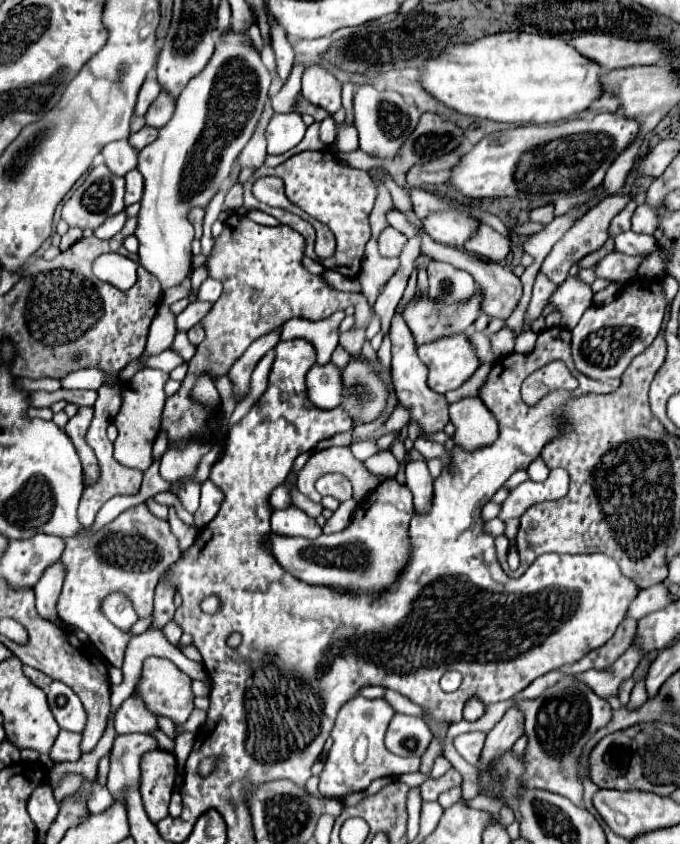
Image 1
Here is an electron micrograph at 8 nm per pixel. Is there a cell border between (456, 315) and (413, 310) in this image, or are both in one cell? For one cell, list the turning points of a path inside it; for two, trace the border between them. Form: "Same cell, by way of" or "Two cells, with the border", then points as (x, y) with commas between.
Same cell, by way of (434, 310)

